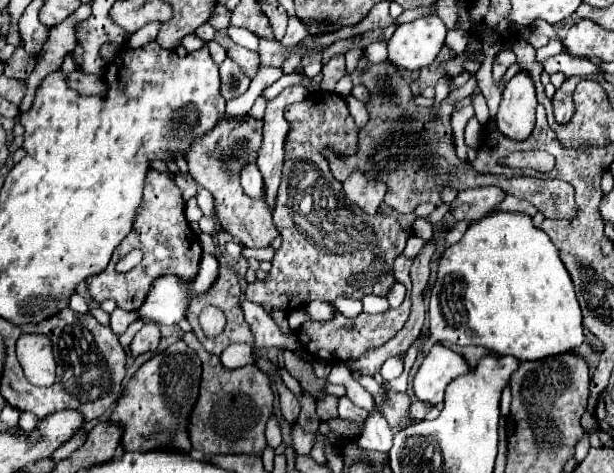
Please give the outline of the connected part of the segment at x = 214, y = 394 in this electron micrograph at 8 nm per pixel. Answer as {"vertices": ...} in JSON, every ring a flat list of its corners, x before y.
{"vertices":[[193,331,183,335,183,341,199,355,203,363,203,377,199,387,197,403,193,405,189,417,189,439,193,449,201,451,205,457,219,453,251,453,261,455,265,449,265,423,273,411,273,389,267,375,257,365,243,365,237,369,227,369,219,357,209,355]]}

